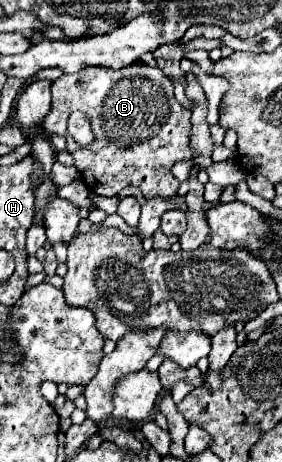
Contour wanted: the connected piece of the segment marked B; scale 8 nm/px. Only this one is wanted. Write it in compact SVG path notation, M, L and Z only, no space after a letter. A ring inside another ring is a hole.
M132 63L124 69L100 69L100 67L86 67L72 75L62 75L52 83L52 111L46 115L42 127L48 133L64 137L68 143L68 151L74 157L74 166L84 183L90 187L92 193L102 197L118 195L126 185L134 185L142 191L146 199L152 197L174 197L178 193L180 181L172 175L172 167L178 161L192 161L192 147L188 145L190 129L190 111L182 105L166 105L174 101L174 89L168 89L168 77L164 75L150 75L150 67L142 63ZM72 111L84 111L92 119L92 131L96 141L92 147L82 147L72 139L67 131L68 115Z

